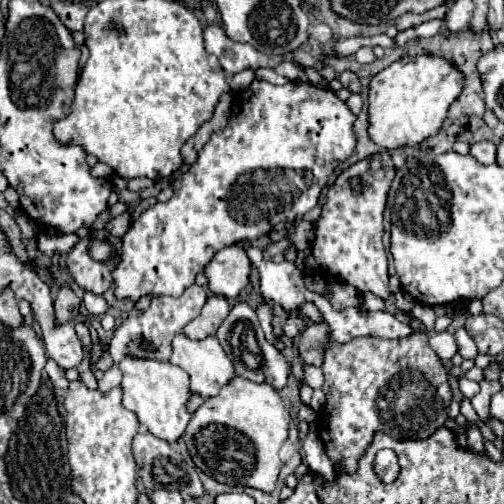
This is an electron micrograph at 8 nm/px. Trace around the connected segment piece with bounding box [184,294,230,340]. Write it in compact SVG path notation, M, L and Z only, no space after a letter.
M212 294L208 298L208 302L204 304L202 312L186 324L184 328L184 334L190 338L190 340L204 340L208 336L214 336L214 332L218 330L218 326L222 324L222 320L228 316L230 312L230 304L224 296L216 296Z

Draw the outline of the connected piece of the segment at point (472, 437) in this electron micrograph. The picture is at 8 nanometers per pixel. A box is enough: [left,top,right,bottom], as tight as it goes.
[466,428,484,456]

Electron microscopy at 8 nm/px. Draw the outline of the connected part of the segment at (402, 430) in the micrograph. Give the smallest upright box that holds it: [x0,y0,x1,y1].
[316,330,452,474]

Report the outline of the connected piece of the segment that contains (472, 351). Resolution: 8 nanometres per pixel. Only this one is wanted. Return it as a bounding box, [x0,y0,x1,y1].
[454,328,478,358]

